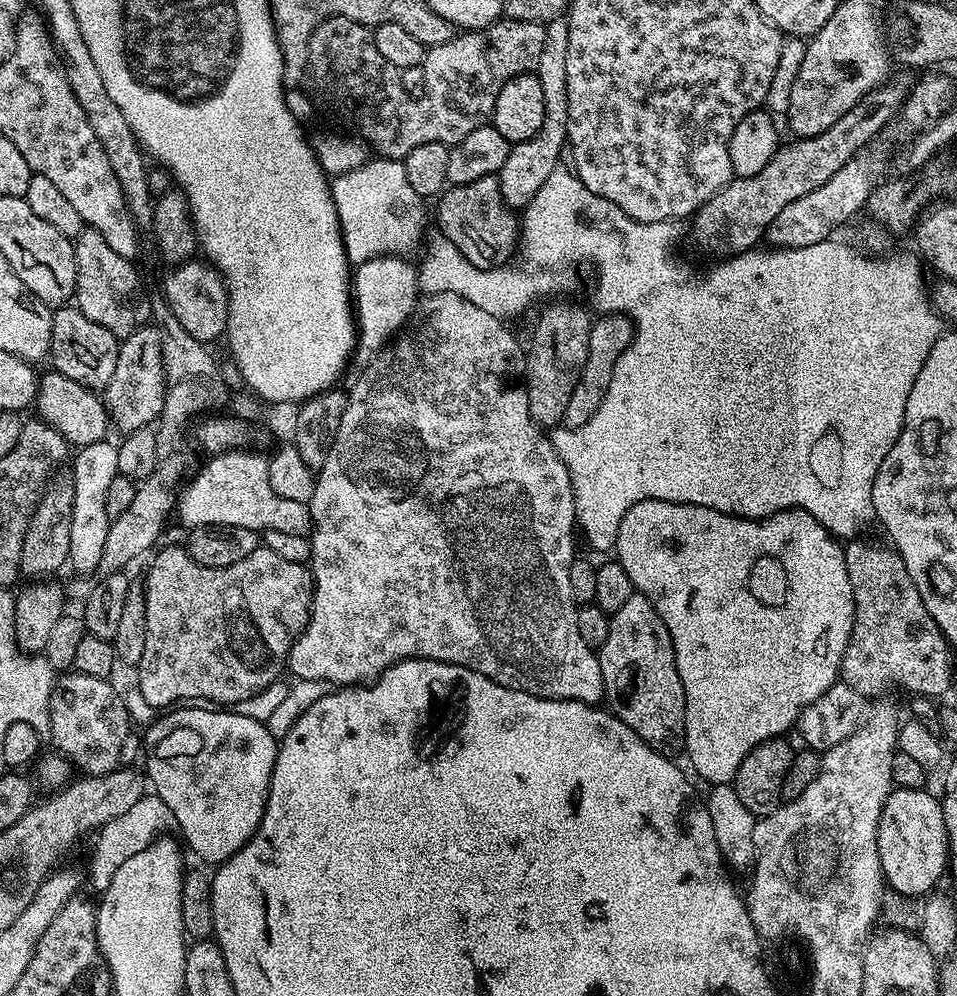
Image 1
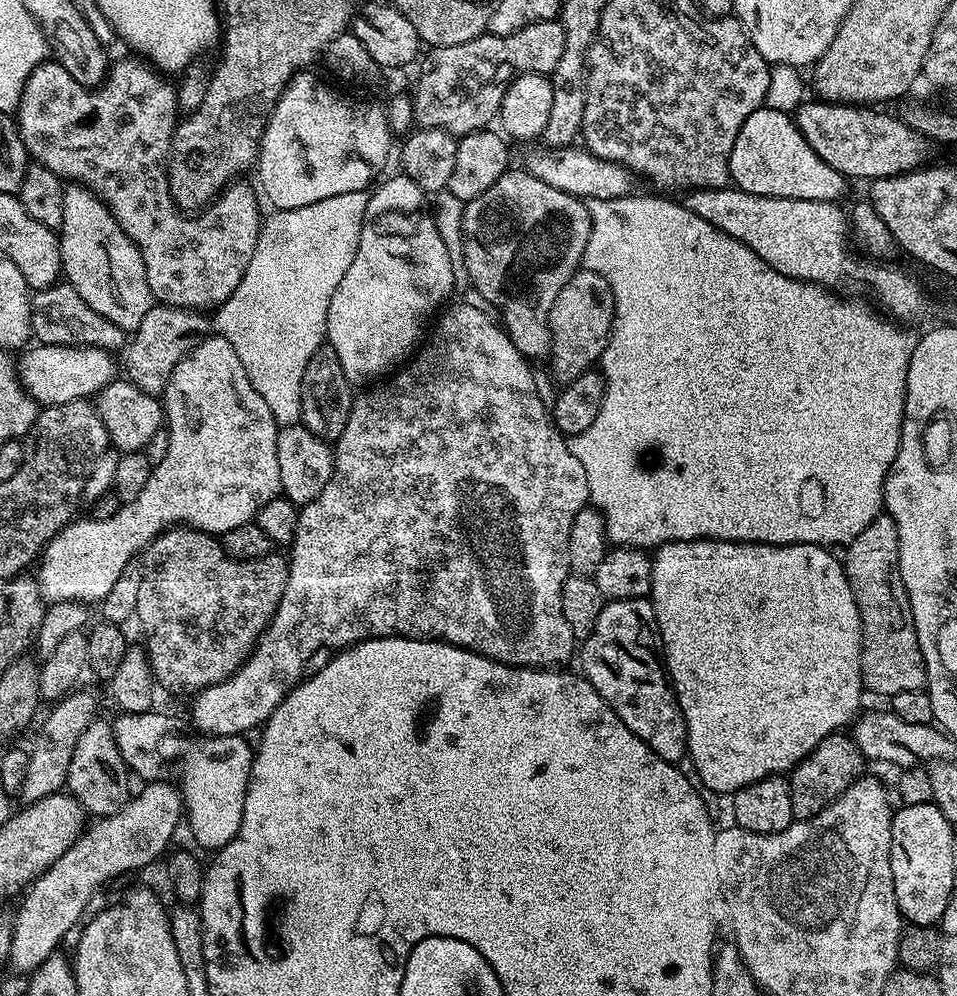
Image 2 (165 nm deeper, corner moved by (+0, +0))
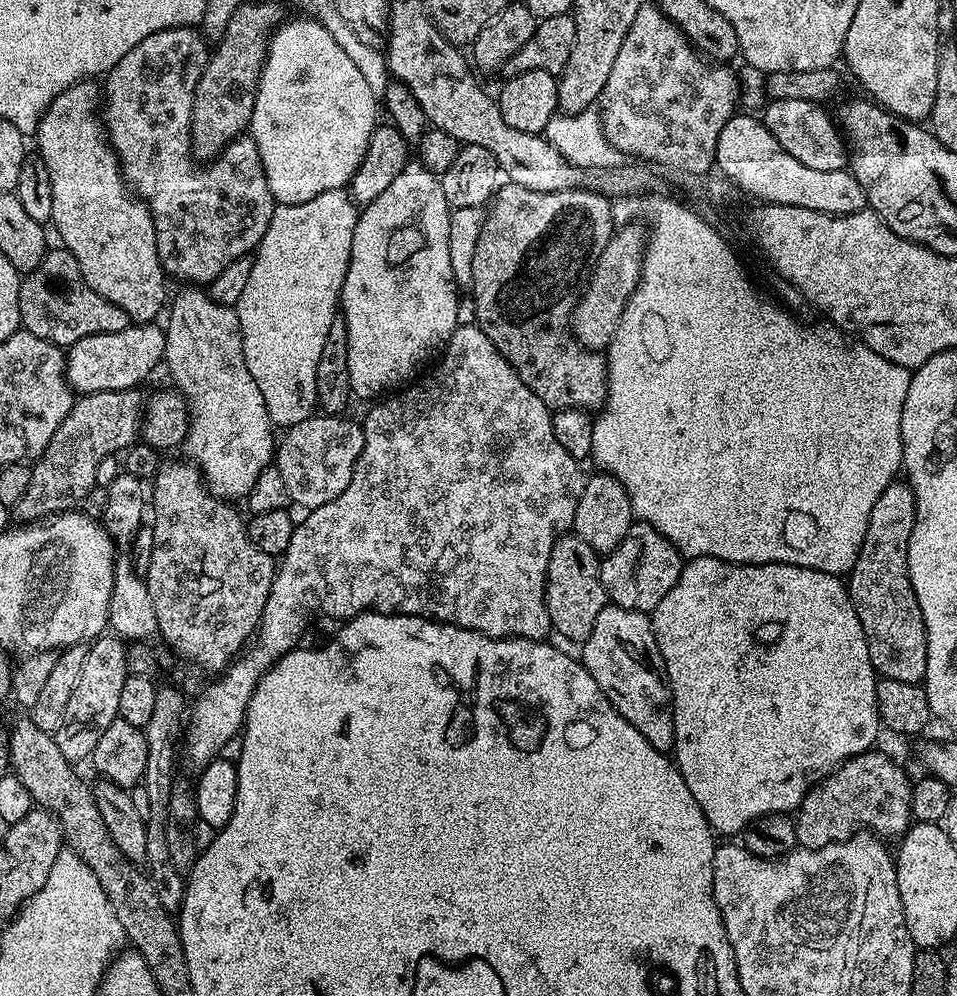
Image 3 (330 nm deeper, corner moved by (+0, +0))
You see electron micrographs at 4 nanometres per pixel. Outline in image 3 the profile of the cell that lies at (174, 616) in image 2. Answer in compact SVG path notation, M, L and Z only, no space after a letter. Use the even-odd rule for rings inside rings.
M183 459L181 460L182 461L172 460L169 464L168 461L161 463L150 484L150 504L151 507L152 504L156 507L156 521L151 521L150 524L152 533L154 534L154 550L150 558L150 566L146 573L146 583L148 586L148 593L150 594L150 602L154 602L154 614L158 618L158 626L160 627L158 633L159 639L163 641L176 656L177 654L180 655L182 659L189 660L190 663L197 664L200 668L205 668L206 671L212 672L211 674L220 674L223 673L224 669L227 668L237 656L241 655L242 649L253 639L256 629L260 627L260 619L262 618L264 607L268 601L268 595L272 589L272 583L276 577L278 564L273 556L266 554L262 550L258 550L258 546L254 546L254 542L250 542L245 517L240 517L239 514L232 509L235 507L233 507L229 501L220 499L220 497L214 495L214 493L209 490L207 484L204 482L204 476L195 464L185 462Z

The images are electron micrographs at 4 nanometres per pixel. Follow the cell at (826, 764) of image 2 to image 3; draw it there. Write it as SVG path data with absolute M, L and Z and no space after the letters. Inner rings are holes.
M876 751L850 758L809 790L794 816L799 847L818 850L839 840L849 840L861 830L881 838L899 838L908 831L913 823L910 806L913 781L890 757Z

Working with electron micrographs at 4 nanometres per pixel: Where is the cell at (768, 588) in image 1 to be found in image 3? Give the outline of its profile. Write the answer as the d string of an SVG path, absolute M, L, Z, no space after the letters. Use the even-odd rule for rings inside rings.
M694 556L685 563L684 569L680 571L678 582L662 602L650 614L654 638L658 642L658 650L662 654L664 663L664 675L668 678L668 687L672 689L672 713L674 714L674 763L676 769L682 774L686 786L690 786L690 794L694 794L694 802L703 810L704 816L708 820L708 825L712 827L713 833L719 834L724 838L732 838L735 834L743 833L752 821L762 818L763 816L775 816L777 814L792 814L799 809L806 794L813 786L820 783L826 777L835 772L841 764L844 764L850 758L861 756L863 752L869 751L876 740L876 735L882 732L880 715L878 714L878 702L876 701L876 682L878 679L877 672L870 662L870 650L866 642L866 634L862 622L856 613L856 607L852 605L852 600L848 597L848 590L845 581L839 576L831 576L822 570L810 570L802 566L793 564L731 564L725 560L719 560L713 556Z

